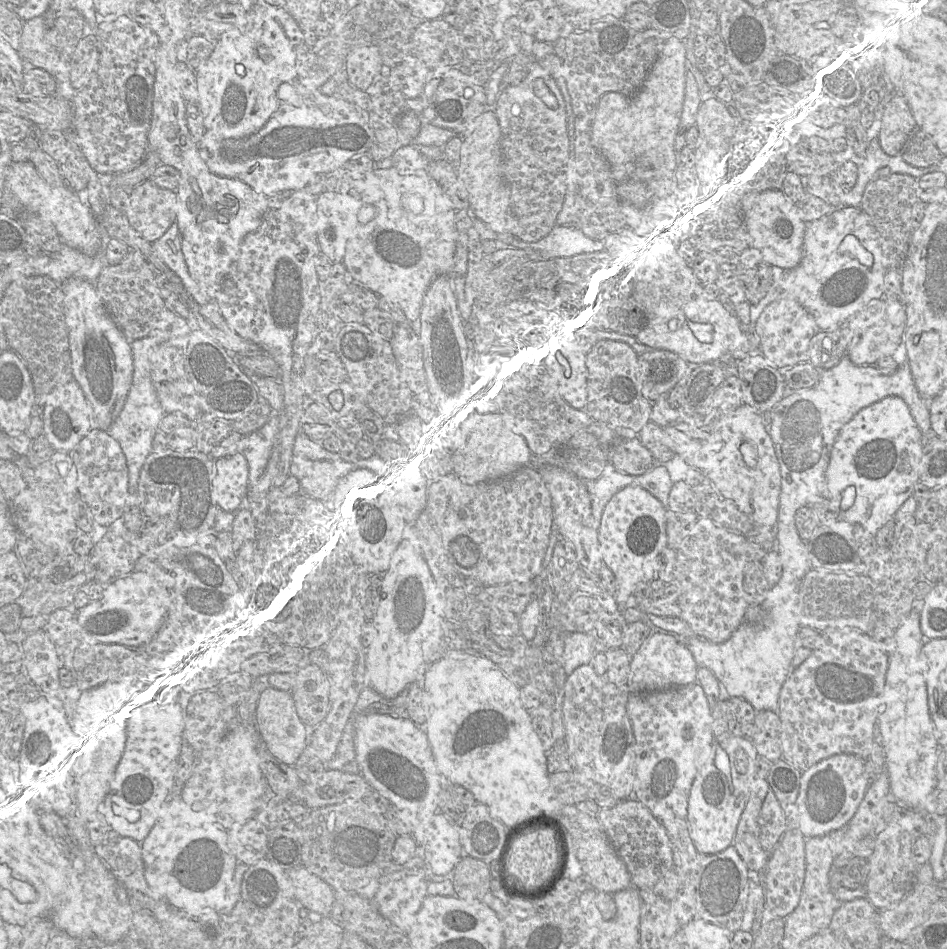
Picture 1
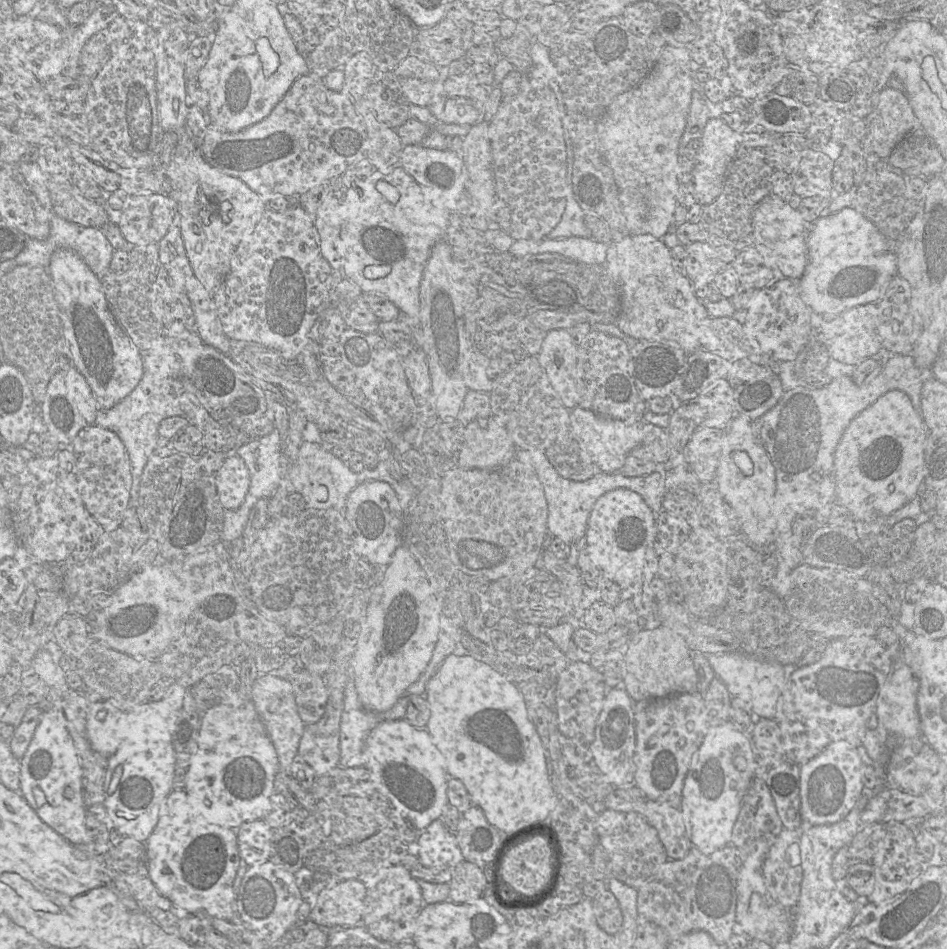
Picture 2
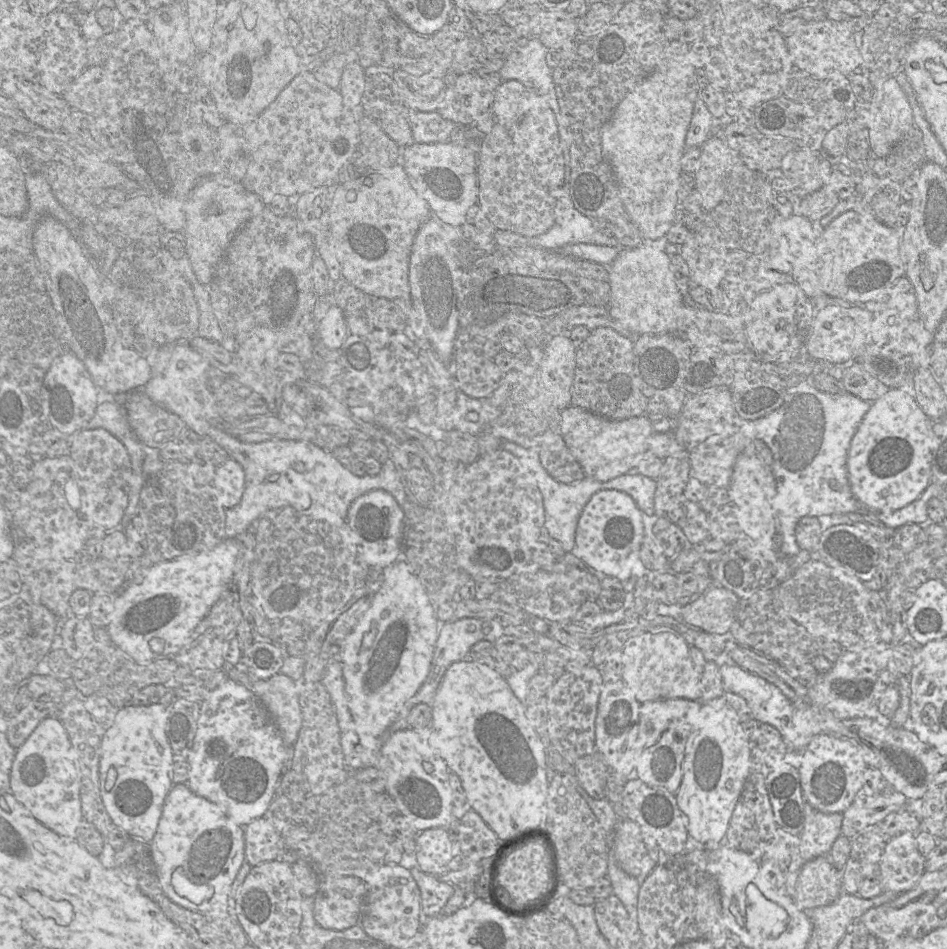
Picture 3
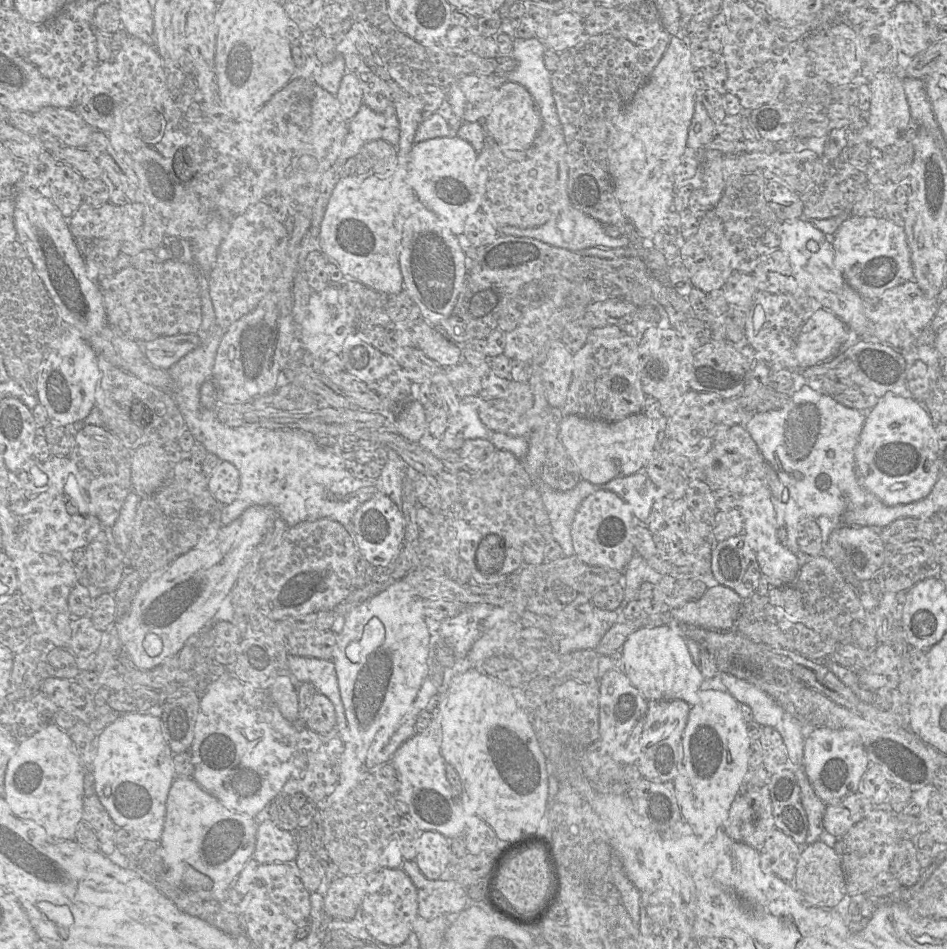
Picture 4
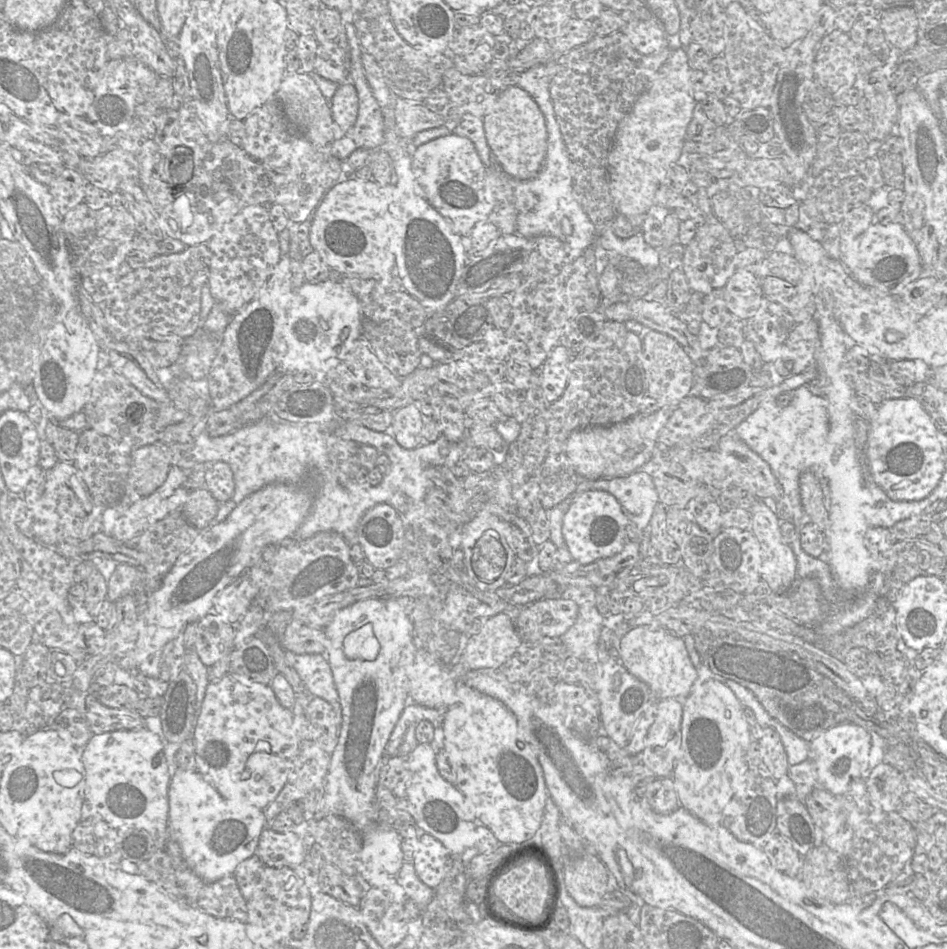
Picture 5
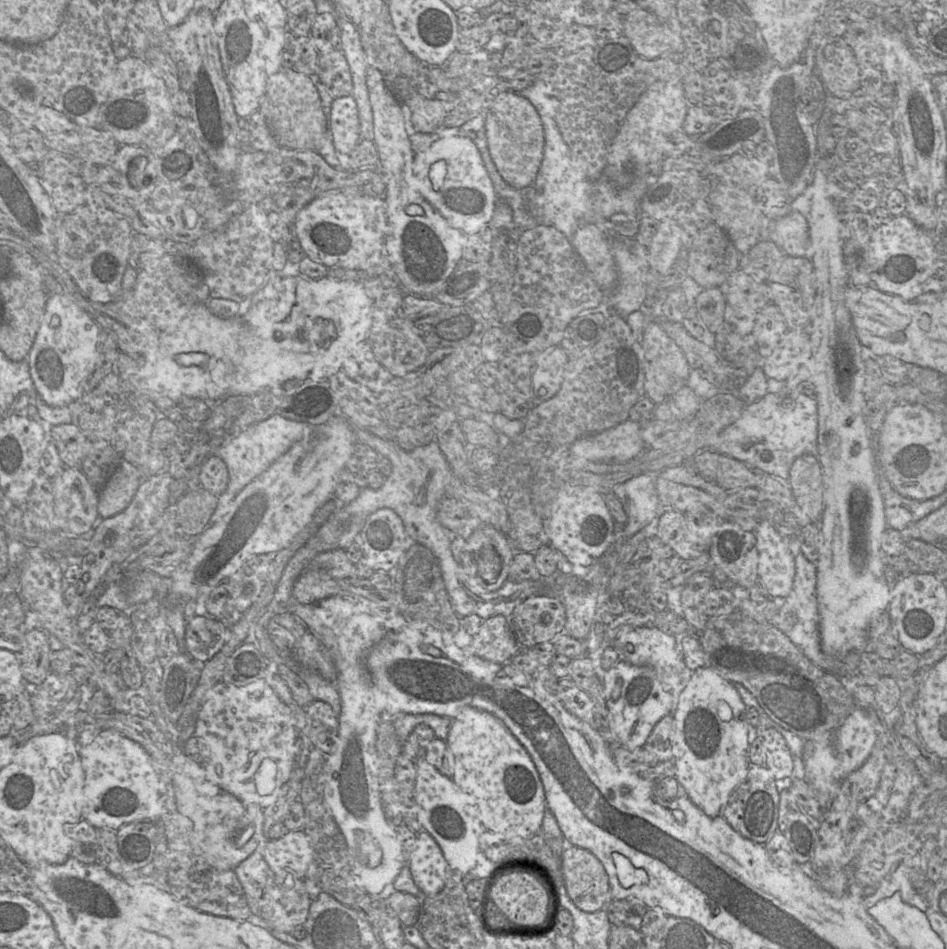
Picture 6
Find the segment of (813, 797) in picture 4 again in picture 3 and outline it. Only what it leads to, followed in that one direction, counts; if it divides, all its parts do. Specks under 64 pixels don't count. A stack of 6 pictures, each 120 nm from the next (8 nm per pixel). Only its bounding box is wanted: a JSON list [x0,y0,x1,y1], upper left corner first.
[800,799,843,864]

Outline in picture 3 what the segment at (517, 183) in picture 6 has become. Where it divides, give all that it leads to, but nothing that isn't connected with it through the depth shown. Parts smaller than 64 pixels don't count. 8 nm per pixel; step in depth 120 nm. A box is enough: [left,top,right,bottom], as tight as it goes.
[492,80,526,127]

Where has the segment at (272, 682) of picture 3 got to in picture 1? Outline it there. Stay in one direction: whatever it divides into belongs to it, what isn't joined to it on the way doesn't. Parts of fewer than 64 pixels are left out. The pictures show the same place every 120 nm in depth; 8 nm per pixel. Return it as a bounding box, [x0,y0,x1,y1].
[255,685,313,766]

